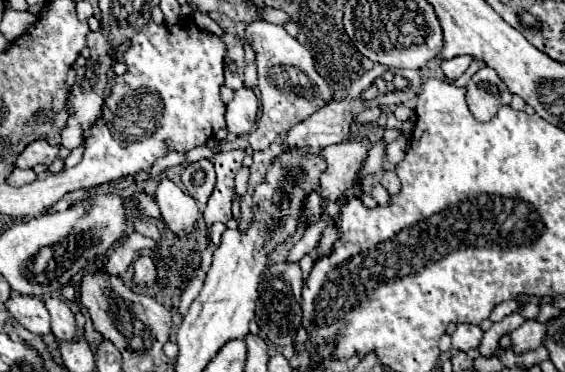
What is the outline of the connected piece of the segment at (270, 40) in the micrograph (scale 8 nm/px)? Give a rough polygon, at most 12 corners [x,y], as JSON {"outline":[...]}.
{"outline":[[284,27],[244,31],[262,117],[254,151],[330,103],[332,87]]}

